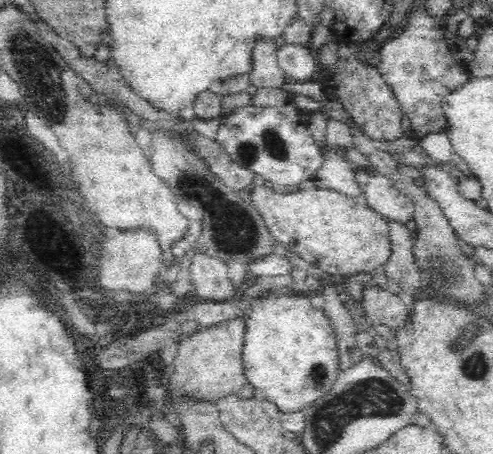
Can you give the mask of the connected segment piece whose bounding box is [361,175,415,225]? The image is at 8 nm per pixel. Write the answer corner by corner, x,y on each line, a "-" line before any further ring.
373,175
370,182
362,187
361,199
388,222
404,225
413,220
415,207
412,200
402,195
388,179

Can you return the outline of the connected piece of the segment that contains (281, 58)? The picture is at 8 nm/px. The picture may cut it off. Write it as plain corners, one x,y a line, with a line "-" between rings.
286,43
278,49
277,59
286,77
295,82
313,80
319,72
308,47

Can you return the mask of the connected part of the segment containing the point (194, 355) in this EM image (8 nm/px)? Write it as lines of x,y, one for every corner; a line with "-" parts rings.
232,319
210,328
200,327
198,332
195,332
193,335
190,335
188,338
180,341
177,354
173,360
174,369
172,374
169,376
169,386
164,394
163,401
160,402
160,404
163,404
163,406
169,404
169,403
165,403
165,395
168,394
168,400
170,400
170,404
172,404
176,408
177,410
176,413
179,415
180,414
179,406
184,404
188,405
192,403
202,402
202,403
210,403
216,405
220,399
226,397
238,397
238,399
240,399
241,401
252,399
254,396
255,388
252,386
252,384
250,384
246,380
246,377
244,377
244,373
243,373
243,366
242,366
243,342
244,342
244,319

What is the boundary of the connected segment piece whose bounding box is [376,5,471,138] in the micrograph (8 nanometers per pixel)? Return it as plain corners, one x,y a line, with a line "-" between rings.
420,6
405,20
405,28
397,38
382,38
376,67
391,86
399,100
403,114
411,122
411,128
422,138
436,133
448,133
443,98
458,90
471,77
466,63
457,63
448,47
446,18
432,18

